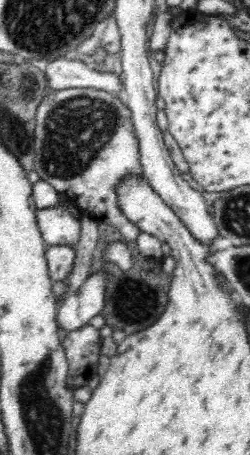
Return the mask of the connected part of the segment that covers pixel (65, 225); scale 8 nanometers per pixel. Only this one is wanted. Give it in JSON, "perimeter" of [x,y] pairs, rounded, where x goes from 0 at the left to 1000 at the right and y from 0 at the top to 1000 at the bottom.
{"perimeter":[[[260,455],[148,457],[140,481],[160,514],[192,541],[212,536],[292,541],[316,525],[320,490],[264,464]]]}

